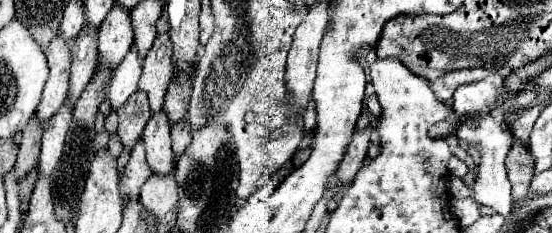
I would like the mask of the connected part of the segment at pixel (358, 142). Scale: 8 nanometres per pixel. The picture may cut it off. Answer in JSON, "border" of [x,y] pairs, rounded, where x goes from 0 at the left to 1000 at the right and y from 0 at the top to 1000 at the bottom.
{"border":[[[665,528],[665,545],[658,545],[658,554],[650,554],[650,562],[639,571],[639,597],[636,597],[636,614],[632,614],[621,682],[618,682],[614,725],[611,725],[618,803],[629,794],[629,785],[636,785],[643,768],[647,734],[654,725],[658,682],[661,682],[665,639],[668,639],[668,614],[672,614],[672,597],[668,597],[672,562],[676,562],[676,545],[672,545],[672,528]]]}

